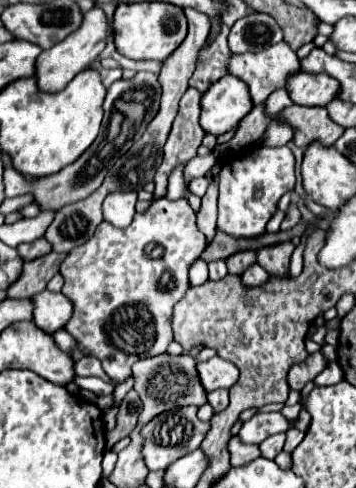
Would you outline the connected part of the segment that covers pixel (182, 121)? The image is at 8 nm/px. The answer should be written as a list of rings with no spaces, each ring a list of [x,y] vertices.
[[[187,89],[181,97],[177,119],[173,121],[173,129],[165,143],[163,163],[159,165],[155,175],[155,199],[165,197],[167,179],[173,167],[179,163],[187,163],[197,155],[197,147],[201,145],[201,139],[205,135],[199,125],[199,99],[201,93],[197,89]]]

